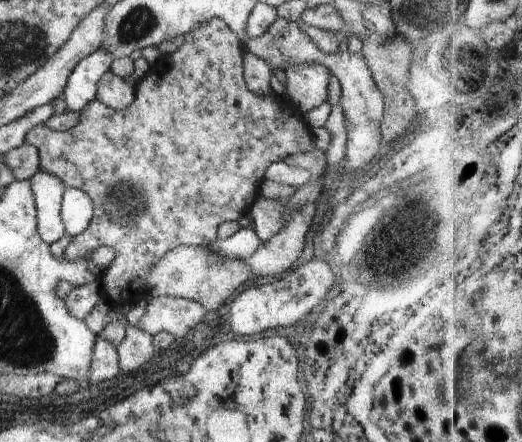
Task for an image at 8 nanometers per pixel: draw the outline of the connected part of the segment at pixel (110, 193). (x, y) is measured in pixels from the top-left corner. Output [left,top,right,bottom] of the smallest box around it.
[25,18,315,309]

